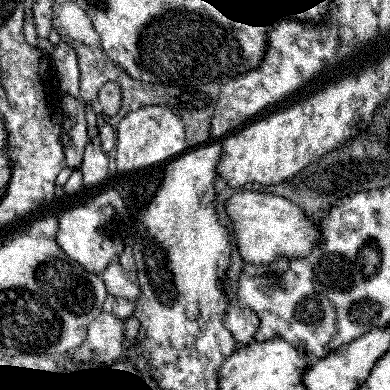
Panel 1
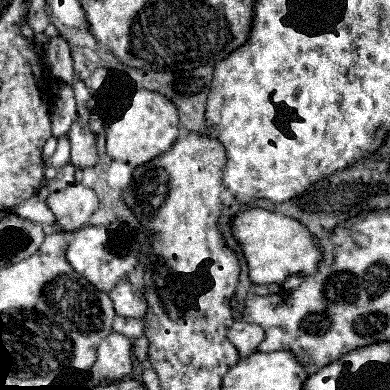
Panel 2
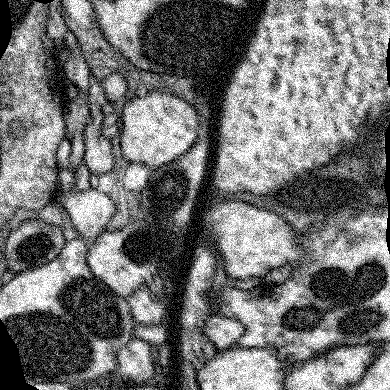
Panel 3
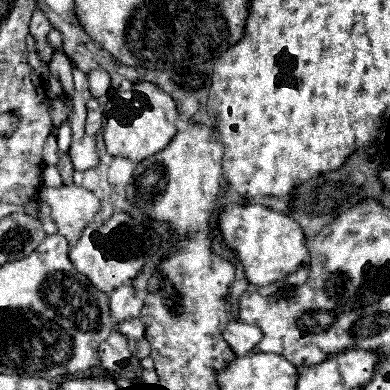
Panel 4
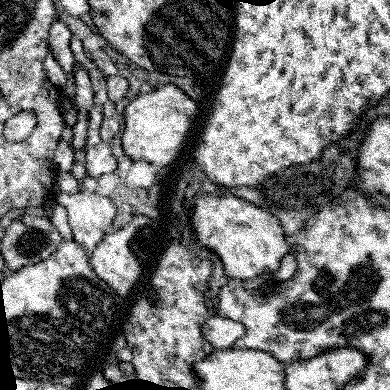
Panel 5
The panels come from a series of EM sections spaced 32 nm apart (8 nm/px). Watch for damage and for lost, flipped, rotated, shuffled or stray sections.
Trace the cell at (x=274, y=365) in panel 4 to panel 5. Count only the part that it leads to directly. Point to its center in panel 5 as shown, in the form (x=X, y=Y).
(x=243, y=389)

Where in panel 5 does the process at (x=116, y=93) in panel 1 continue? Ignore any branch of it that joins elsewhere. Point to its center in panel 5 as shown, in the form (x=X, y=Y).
(x=118, y=86)

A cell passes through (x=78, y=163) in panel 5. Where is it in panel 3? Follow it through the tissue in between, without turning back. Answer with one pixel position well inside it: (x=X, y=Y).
(x=82, y=175)

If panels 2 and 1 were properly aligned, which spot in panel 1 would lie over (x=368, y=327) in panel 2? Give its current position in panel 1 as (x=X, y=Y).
(x=362, y=315)

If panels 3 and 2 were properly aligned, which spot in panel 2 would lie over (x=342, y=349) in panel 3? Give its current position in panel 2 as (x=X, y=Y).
(x=354, y=352)

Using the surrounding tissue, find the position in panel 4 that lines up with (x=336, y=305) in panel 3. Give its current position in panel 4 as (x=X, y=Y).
(x=346, y=308)

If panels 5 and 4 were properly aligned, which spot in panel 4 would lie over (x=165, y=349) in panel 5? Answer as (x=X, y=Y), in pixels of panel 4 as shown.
(x=186, y=355)

